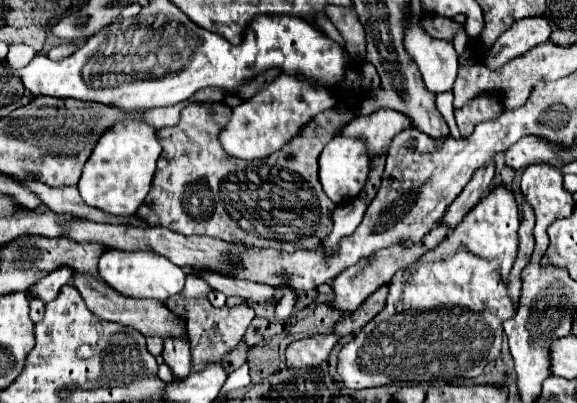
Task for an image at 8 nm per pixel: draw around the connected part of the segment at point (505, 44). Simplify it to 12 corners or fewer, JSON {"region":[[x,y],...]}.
{"region":[[543,16],[521,18],[481,58],[501,68],[549,40]]}

